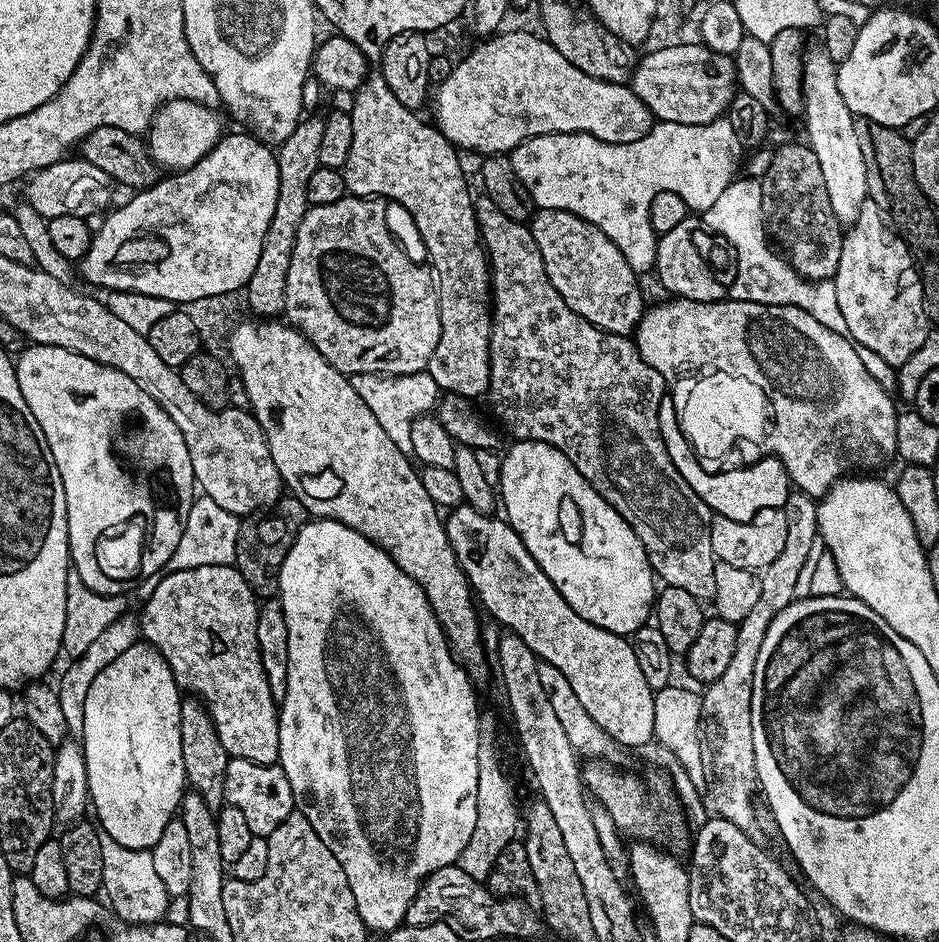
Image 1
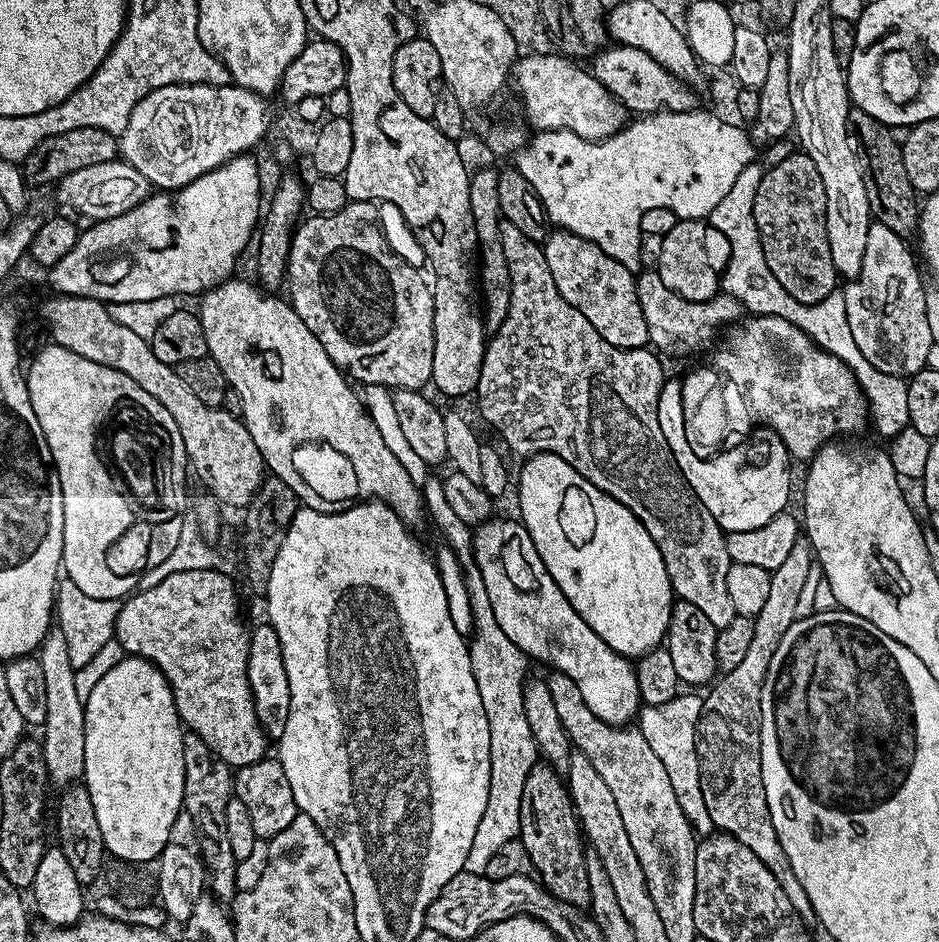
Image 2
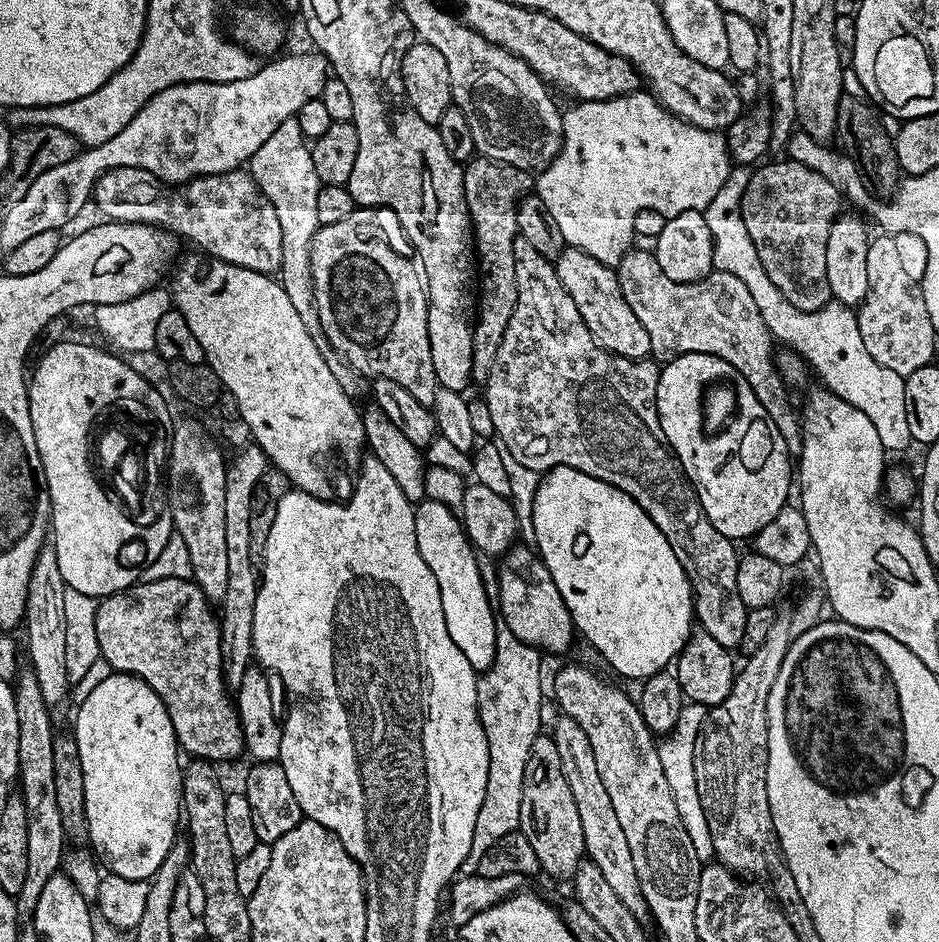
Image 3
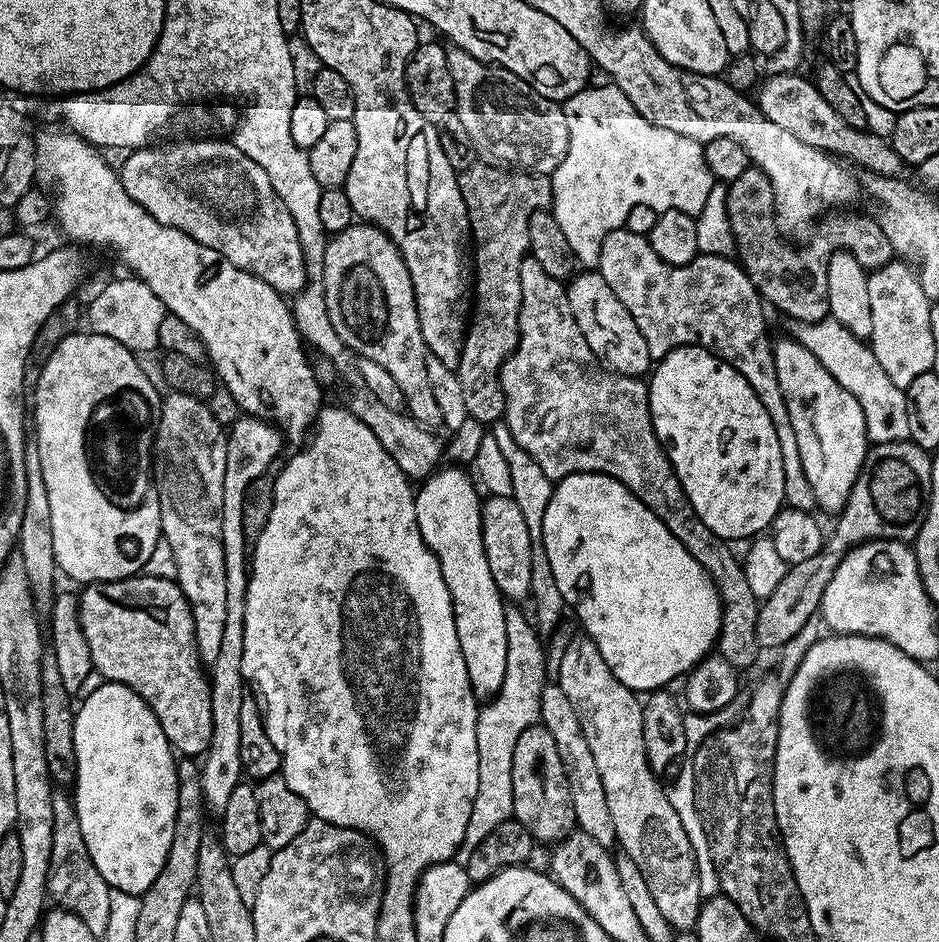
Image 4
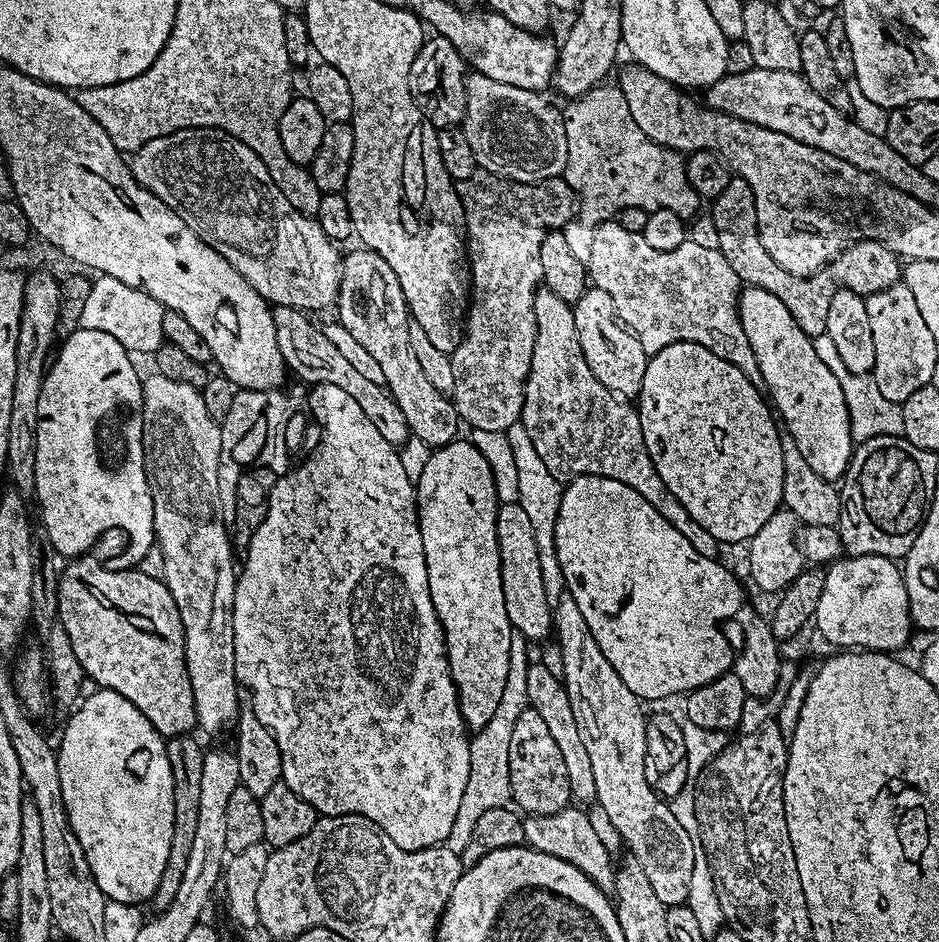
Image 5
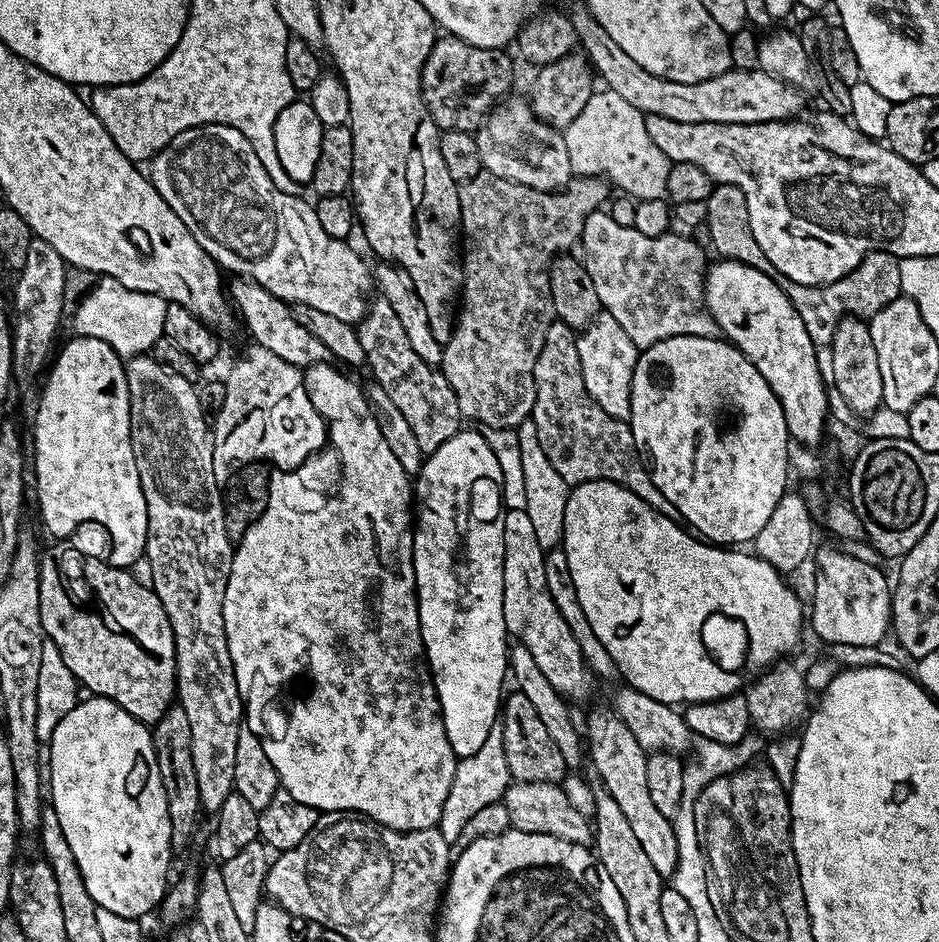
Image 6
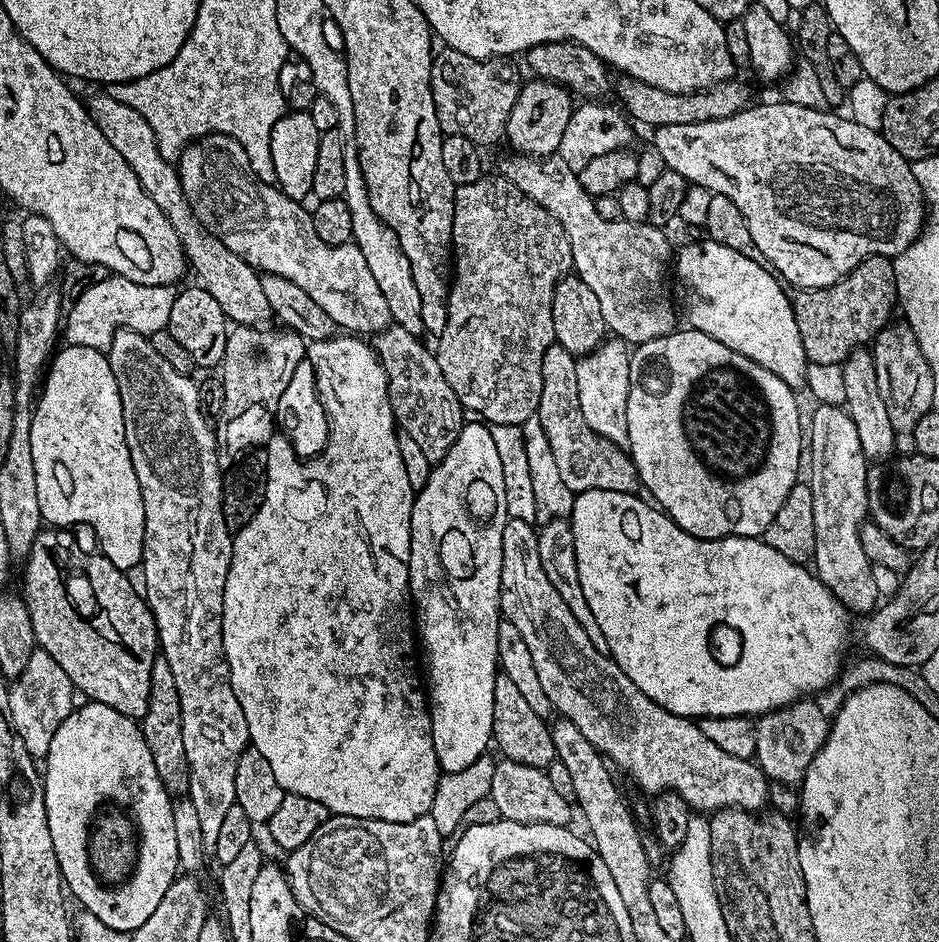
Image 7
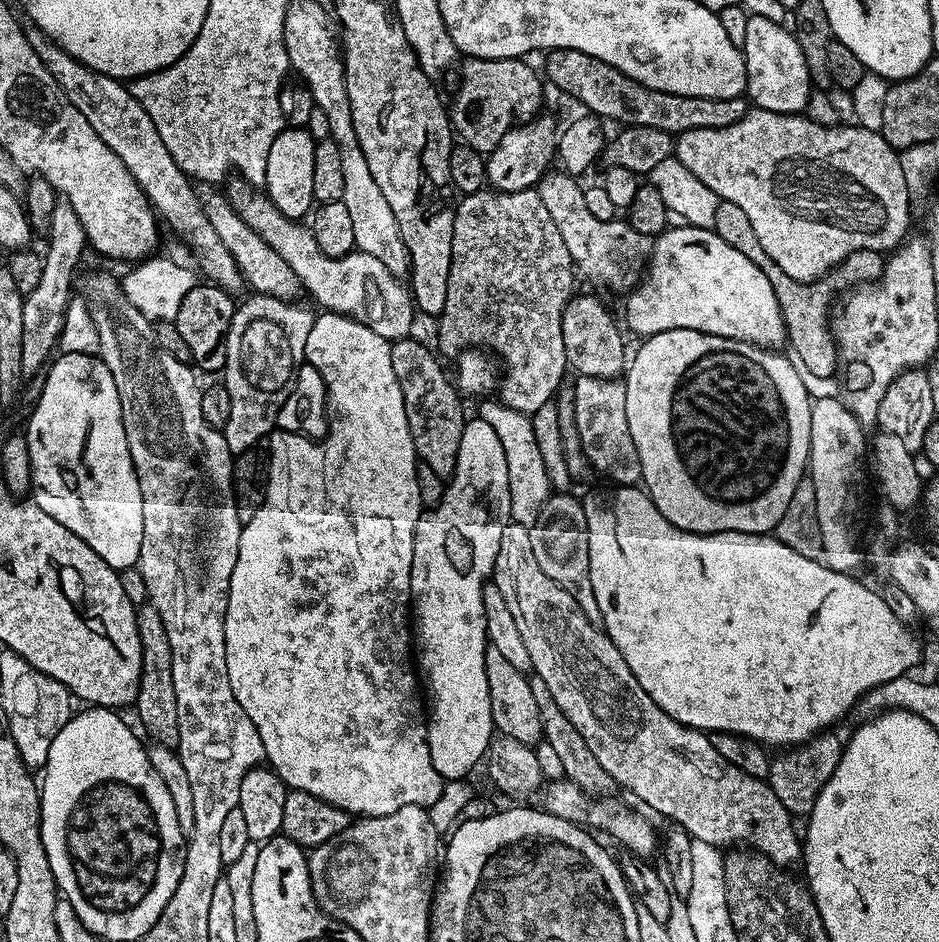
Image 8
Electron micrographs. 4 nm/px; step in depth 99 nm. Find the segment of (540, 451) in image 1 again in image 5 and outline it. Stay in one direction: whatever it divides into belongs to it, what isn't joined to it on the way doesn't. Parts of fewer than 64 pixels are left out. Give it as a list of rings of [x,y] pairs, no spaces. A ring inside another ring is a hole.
[[[575,476],[573,480],[567,481],[558,509],[557,524],[554,526],[554,546],[557,547],[558,563],[565,578],[567,595],[572,596],[574,602],[578,602],[578,610],[582,610],[582,618],[586,618],[586,626],[590,626],[594,642],[602,646],[606,662],[610,662],[610,666],[618,670],[618,678],[622,678],[622,682],[626,682],[626,686],[630,686],[632,693],[639,696],[641,701],[664,700],[667,696],[676,695],[679,697],[681,694],[692,692],[695,688],[701,688],[733,667],[734,644],[732,648],[719,624],[730,619],[744,604],[744,588],[740,585],[739,578],[728,572],[726,565],[719,564],[719,559],[698,554],[698,550],[690,546],[688,539],[665,516],[658,514],[658,510],[654,510],[654,506],[650,506],[650,502],[646,502],[646,498],[638,494],[638,490],[605,476]]]

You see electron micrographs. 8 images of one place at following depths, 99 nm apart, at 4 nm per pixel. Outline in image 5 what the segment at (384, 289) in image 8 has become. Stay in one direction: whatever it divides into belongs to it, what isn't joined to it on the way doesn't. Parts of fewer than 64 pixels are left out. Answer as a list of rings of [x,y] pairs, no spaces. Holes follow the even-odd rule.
[[[179,128],[176,132],[166,134],[162,138],[154,138],[150,142],[146,142],[146,146],[131,153],[130,167],[132,177],[143,188],[150,190],[158,198],[162,198],[162,202],[166,202],[166,206],[170,206],[170,210],[174,210],[178,214],[178,218],[182,218],[182,222],[186,222],[186,226],[190,226],[190,230],[194,230],[194,234],[198,234],[198,238],[202,238],[202,242],[206,242],[206,246],[218,250],[218,254],[222,254],[222,258],[226,258],[226,262],[230,262],[230,266],[234,266],[234,270],[238,270],[238,274],[242,274],[242,278],[246,278],[246,282],[250,286],[254,286],[254,290],[258,290],[260,297],[268,301],[269,305],[277,308],[282,306],[299,308],[300,311],[309,314],[316,314],[319,308],[331,309],[335,305],[336,295],[340,289],[342,252],[336,249],[339,247],[324,233],[316,219],[311,216],[303,216],[301,212],[294,210],[294,206],[290,206],[290,202],[286,202],[284,195],[274,186],[274,182],[270,178],[270,170],[266,170],[262,158],[258,158],[258,154],[254,154],[254,150],[250,150],[250,146],[246,146],[241,140],[235,140],[234,137],[220,131],[219,128]]]

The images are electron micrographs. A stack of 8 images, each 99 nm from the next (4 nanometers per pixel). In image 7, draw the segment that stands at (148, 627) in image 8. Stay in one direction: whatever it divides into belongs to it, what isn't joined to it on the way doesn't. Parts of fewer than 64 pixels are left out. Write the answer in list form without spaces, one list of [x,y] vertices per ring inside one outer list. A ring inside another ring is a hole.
[[[157,658],[150,676],[150,702],[142,721],[142,731],[146,738],[146,746],[150,746],[150,758],[154,758],[154,766],[158,770],[158,778],[168,791],[169,797],[180,798],[188,790],[188,763],[186,762],[186,745],[182,742],[182,698],[178,698],[178,685],[174,682],[174,673],[162,658]]]

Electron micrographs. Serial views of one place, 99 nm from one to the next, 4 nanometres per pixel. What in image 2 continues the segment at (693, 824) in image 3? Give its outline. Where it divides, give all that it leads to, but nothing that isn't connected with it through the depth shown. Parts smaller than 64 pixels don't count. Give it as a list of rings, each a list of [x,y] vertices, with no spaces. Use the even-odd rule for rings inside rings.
[[[680,692],[664,704],[643,705],[636,722],[640,733],[665,766],[684,816],[693,831],[702,838],[712,834],[714,830],[713,820],[706,810],[706,802],[703,801],[701,772],[696,752],[697,720],[701,717],[703,705],[704,699],[700,694]]]

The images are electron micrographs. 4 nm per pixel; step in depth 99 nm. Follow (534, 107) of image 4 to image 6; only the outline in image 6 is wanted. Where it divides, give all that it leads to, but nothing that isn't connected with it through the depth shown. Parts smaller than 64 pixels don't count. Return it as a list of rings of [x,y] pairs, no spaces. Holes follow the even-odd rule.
[[[516,94],[501,100],[489,112],[488,117],[476,129],[474,135],[483,171],[494,174],[498,178],[525,184],[534,190],[555,192],[558,184],[551,180],[552,168],[548,165],[548,160],[554,167],[561,168],[566,174],[572,172],[570,154],[566,154],[566,142],[563,135],[538,119],[531,103],[527,99],[519,100]]]

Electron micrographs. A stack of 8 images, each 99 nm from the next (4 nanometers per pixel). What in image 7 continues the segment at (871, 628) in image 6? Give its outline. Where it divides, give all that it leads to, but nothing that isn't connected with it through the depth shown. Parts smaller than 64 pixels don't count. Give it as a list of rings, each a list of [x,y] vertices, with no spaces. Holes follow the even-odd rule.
[[[820,404],[817,409],[818,429],[808,434],[808,455],[812,458],[808,485],[815,536],[812,566],[815,575],[849,613],[868,612],[872,607],[873,611],[878,604],[878,595],[872,564],[866,558],[860,538],[860,529],[869,515],[868,456],[862,450],[854,422],[843,407]]]

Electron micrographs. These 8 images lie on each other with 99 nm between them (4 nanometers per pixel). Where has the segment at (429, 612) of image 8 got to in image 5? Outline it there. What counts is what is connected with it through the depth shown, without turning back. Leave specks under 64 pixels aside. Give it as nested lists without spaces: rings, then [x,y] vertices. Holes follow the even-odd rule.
[[[457,438],[435,449],[422,470],[416,485],[416,517],[422,534],[422,550],[426,554],[426,570],[430,598],[444,631],[444,645],[448,651],[448,665],[456,693],[460,699],[462,718],[469,729],[479,730],[490,722],[510,670],[510,642],[514,629],[506,618],[506,598],[502,598],[502,570],[498,554],[496,529],[496,499],[494,474],[490,463],[468,438]]]

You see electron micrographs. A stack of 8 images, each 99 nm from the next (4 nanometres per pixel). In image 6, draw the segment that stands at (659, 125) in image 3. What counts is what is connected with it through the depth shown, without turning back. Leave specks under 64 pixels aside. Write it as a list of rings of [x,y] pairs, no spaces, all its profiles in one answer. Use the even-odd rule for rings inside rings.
[[[609,90],[593,91],[590,102],[582,109],[582,114],[570,122],[570,126],[563,129],[562,135],[566,142],[566,154],[570,154],[572,172],[578,176],[603,176],[613,189],[623,195],[632,197],[639,202],[642,200],[662,200],[666,196],[666,178],[670,178],[673,163],[650,142],[650,134],[646,134],[645,115],[630,106],[625,99]]]

